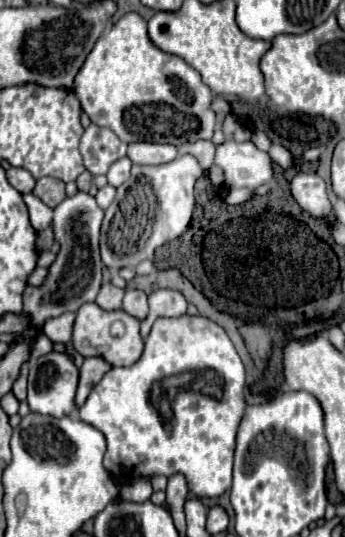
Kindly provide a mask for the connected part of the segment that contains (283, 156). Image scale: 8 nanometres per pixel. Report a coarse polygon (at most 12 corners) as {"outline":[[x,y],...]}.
{"outline":[[272,145],[272,159],[284,169],[296,167],[294,157],[282,145]]}

